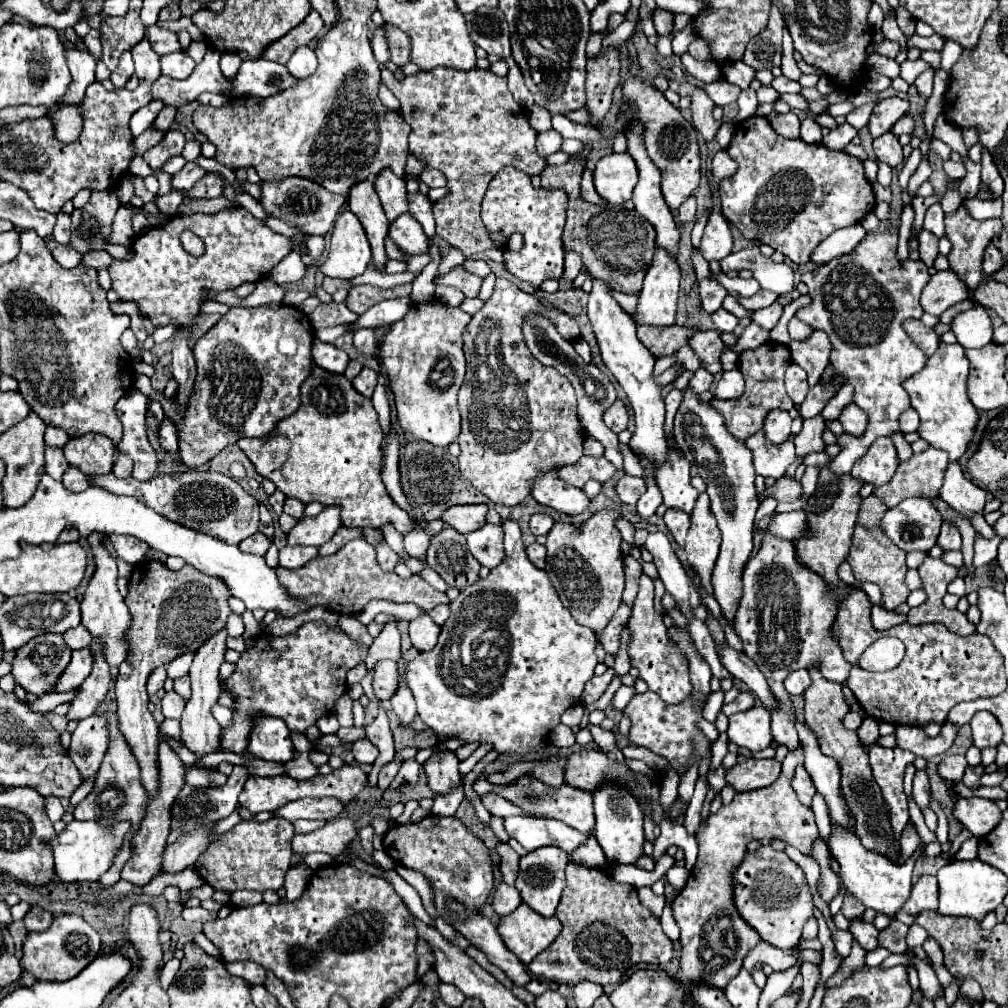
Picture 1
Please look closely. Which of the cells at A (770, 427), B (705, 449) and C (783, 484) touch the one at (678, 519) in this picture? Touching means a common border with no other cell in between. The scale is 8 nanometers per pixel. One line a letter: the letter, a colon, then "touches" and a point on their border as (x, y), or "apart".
A: apart
B: apart
C: apart

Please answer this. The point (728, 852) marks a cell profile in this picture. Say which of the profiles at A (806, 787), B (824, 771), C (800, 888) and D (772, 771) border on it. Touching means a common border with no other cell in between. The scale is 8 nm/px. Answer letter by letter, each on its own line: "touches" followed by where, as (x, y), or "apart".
A: touches (793, 788)
B: touches (802, 753)
C: touches (735, 906)
D: touches (762, 787)

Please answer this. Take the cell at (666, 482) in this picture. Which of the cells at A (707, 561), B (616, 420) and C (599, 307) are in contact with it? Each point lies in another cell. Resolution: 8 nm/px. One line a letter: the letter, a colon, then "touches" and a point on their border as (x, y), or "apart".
A: touches (694, 503)
B: apart
C: touches (656, 471)

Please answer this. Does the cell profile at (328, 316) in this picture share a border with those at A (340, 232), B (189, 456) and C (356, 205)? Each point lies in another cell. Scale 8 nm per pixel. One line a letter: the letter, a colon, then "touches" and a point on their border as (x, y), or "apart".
A: apart
B: touches (311, 322)
C: apart

